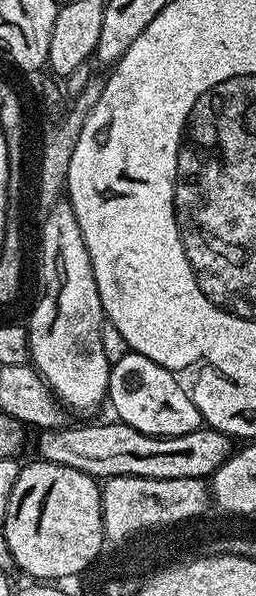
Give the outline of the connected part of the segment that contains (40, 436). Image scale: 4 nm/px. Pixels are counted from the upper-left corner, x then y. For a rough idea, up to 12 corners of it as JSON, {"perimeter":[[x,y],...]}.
{"perimeter":[[125,422],[35,436],[45,462],[97,480],[211,479],[233,439],[154,436]]}

